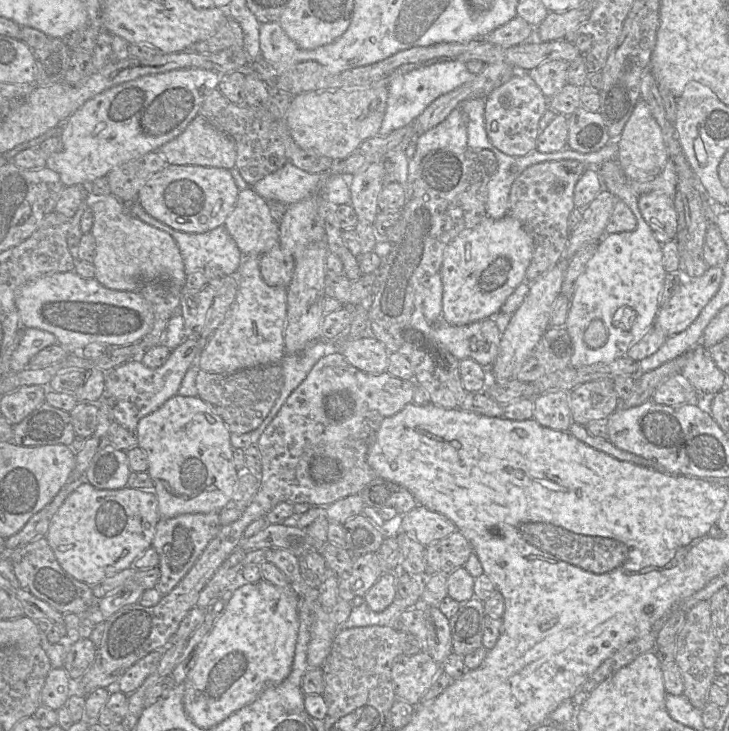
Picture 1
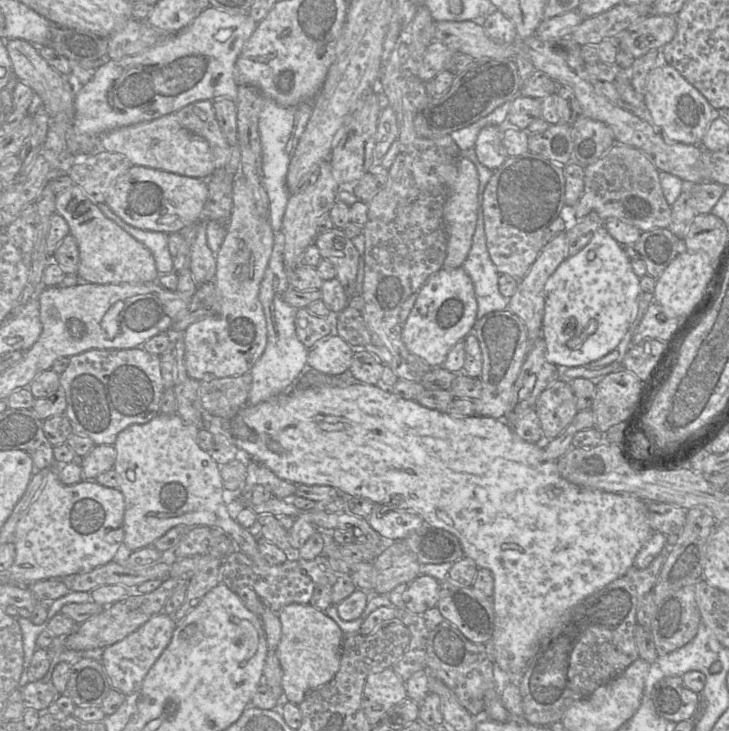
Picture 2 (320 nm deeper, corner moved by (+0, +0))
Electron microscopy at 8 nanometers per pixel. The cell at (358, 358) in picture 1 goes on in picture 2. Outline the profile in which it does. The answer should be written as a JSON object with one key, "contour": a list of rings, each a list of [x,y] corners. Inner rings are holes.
{"contour":[[[324,336],[308,349],[307,365],[327,375],[338,375],[350,367],[352,347],[339,336]]]}

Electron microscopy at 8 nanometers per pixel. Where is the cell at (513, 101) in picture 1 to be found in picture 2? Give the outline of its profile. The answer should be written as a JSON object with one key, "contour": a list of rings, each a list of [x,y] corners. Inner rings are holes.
{"contour":[[[485,126],[480,130],[474,146],[479,162],[493,171],[508,158],[502,145],[502,135],[500,126]]]}

